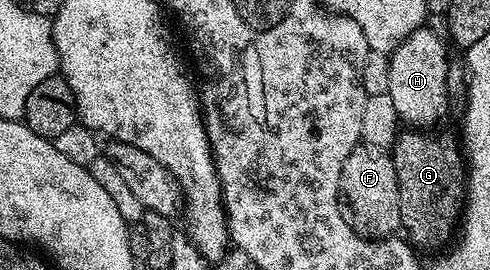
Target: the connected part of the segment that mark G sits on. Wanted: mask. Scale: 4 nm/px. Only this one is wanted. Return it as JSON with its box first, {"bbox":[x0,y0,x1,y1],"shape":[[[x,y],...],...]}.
{"bbox":[391,128,467,252],"shape":[[[405,128],[398,133],[397,141],[391,147],[395,180],[399,180],[401,230],[404,237],[421,252],[448,247],[465,209],[467,166],[458,139],[456,142],[449,134],[433,133],[437,132]]]}

